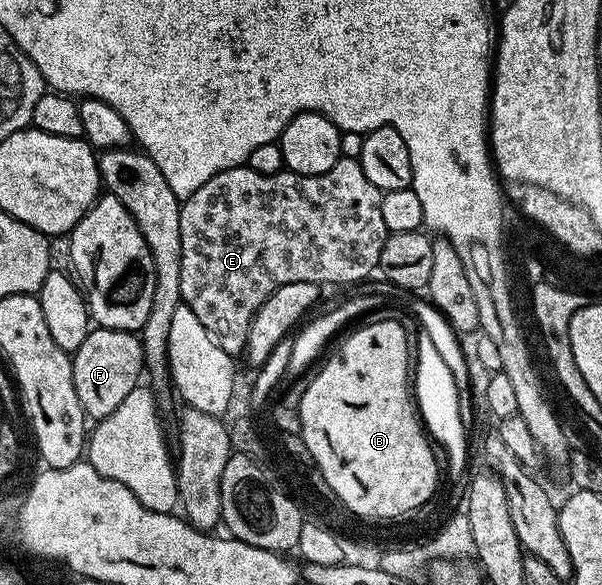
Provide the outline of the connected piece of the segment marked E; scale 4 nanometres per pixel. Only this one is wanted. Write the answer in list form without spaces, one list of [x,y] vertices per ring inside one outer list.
[[[340,158],[336,161],[336,165],[332,165],[332,169],[328,169],[328,173],[319,175],[297,175],[295,171],[285,169],[269,175],[268,173],[256,173],[249,165],[224,169],[220,173],[216,173],[216,177],[204,181],[204,185],[200,185],[200,189],[196,189],[196,193],[192,193],[192,197],[181,200],[180,293],[182,294],[182,303],[188,309],[192,309],[192,313],[196,313],[200,325],[204,325],[204,329],[208,329],[212,341],[216,341],[216,345],[220,345],[220,349],[224,349],[224,353],[228,353],[232,357],[241,356],[246,345],[252,317],[258,312],[260,305],[264,305],[264,301],[268,301],[268,297],[272,293],[276,293],[276,289],[280,289],[280,285],[292,285],[296,281],[308,281],[319,285],[325,285],[325,283],[358,285],[363,280],[369,280],[375,274],[380,261],[380,249],[384,249],[384,241],[388,234],[384,225],[384,216],[380,210],[383,194],[383,191],[376,189],[376,185],[372,185],[372,181],[368,181],[368,177],[364,177],[364,169],[360,169],[357,159]]]

